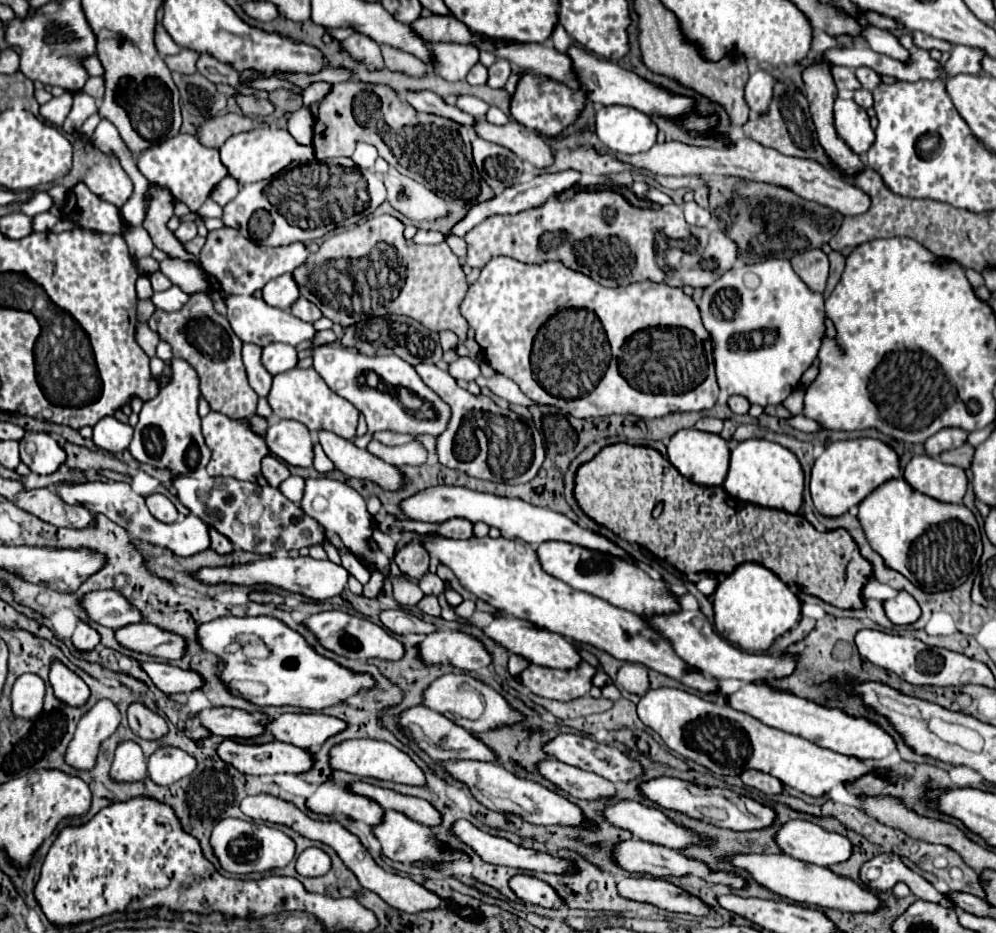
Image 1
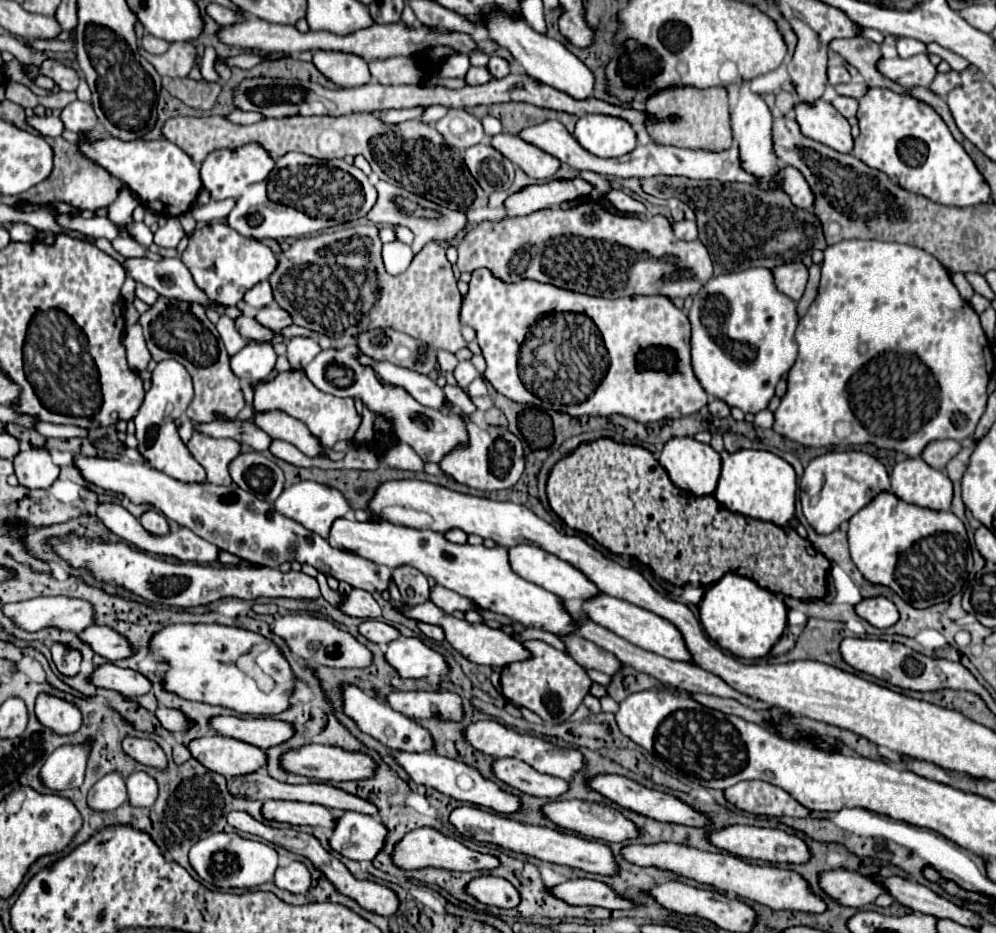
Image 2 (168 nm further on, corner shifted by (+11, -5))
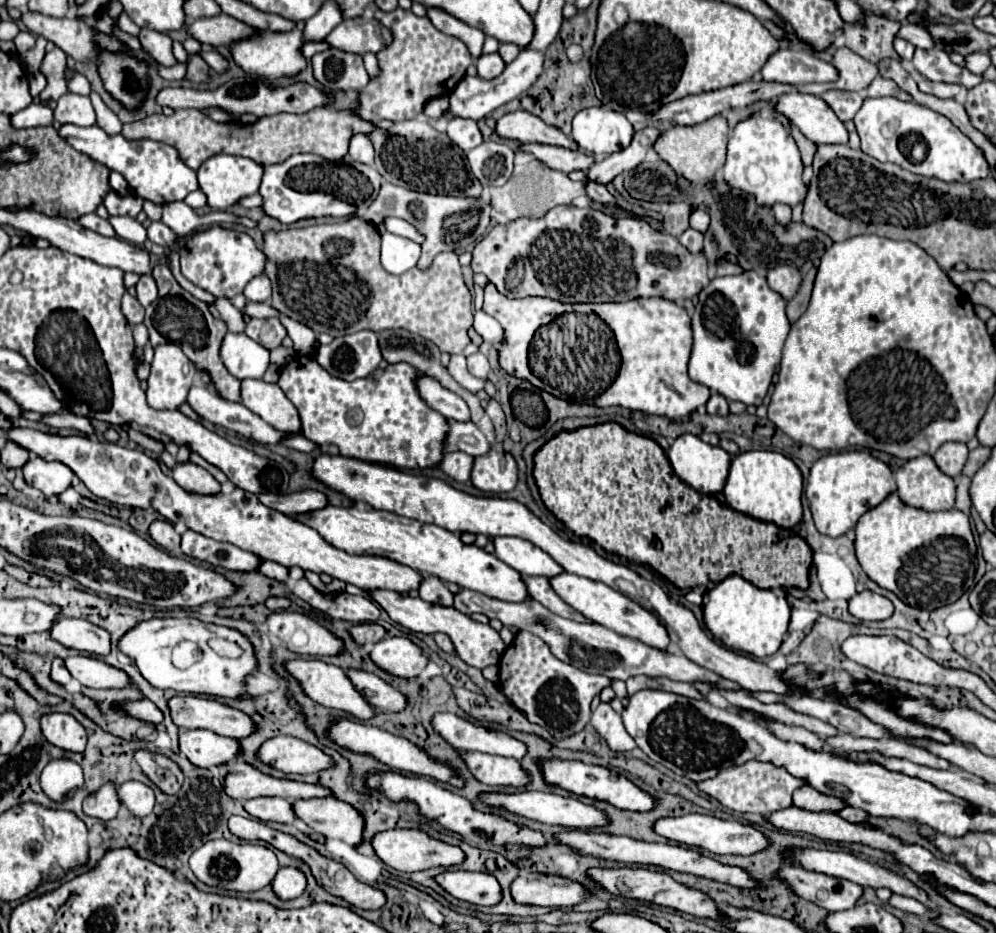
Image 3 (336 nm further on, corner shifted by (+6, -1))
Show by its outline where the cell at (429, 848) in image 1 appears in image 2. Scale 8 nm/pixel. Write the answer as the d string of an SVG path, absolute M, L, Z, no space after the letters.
M346 812L338 818L338 826L330 838L330 846L346 858L358 862L372 862L384 848L388 828L380 818Z

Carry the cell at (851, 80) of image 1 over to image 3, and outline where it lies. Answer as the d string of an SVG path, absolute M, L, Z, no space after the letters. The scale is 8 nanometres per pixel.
M881 76L871 82L871 86L867 88L867 96L893 96L897 100L913 102L911 94L905 94L893 80L887 80L887 78L881 78Z

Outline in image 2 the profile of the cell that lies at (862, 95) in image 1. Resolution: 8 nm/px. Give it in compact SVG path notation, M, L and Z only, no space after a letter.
M838 96L834 102L834 108L844 116L844 118L850 118L850 116L856 116L858 112L858 100L854 98L846 98L846 96Z

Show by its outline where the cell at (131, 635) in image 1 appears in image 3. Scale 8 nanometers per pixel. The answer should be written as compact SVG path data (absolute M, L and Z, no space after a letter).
M57 618L49 630L51 638L67 648L75 648L79 652L89 654L109 654L111 642L109 632L93 626L89 620L83 618Z

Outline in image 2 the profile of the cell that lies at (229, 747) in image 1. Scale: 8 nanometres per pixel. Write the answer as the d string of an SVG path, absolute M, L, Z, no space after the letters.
M204 736L200 740L192 740L188 748L200 764L226 778L252 774L266 768L268 762L266 752L258 746L226 736Z

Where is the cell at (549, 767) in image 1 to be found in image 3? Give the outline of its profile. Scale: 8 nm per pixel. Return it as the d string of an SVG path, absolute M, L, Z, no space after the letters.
M461 752L461 760L467 764L469 772L483 784L519 788L529 782L529 774L519 766L515 758L481 752Z

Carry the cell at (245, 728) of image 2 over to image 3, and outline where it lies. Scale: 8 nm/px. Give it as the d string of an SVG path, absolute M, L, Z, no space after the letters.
M173 696L167 700L171 720L177 728L203 728L221 736L241 740L253 734L253 720L221 702L199 696Z

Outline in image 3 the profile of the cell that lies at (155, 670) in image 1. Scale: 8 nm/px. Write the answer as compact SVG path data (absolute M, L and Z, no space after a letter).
M71 656L65 658L65 668L69 674L89 688L125 688L129 686L129 678L125 672L105 664L103 660L91 656Z

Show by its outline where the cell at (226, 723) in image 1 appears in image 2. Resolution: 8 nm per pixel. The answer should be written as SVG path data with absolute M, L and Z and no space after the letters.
M158 708L156 710L156 716L160 720L160 724L170 730L172 734L182 734L186 730L190 730L194 726L192 720L188 720L188 716L184 716L180 710L174 710L174 708Z

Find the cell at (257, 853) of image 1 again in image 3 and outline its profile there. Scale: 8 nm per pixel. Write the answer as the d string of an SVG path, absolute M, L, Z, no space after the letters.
M213 840L213 842L203 844L191 854L189 866L203 884L213 886L213 888L223 888L223 890L235 890L235 892L261 890L273 882L279 870L273 850L259 844L251 844L251 842L235 844L229 840Z

